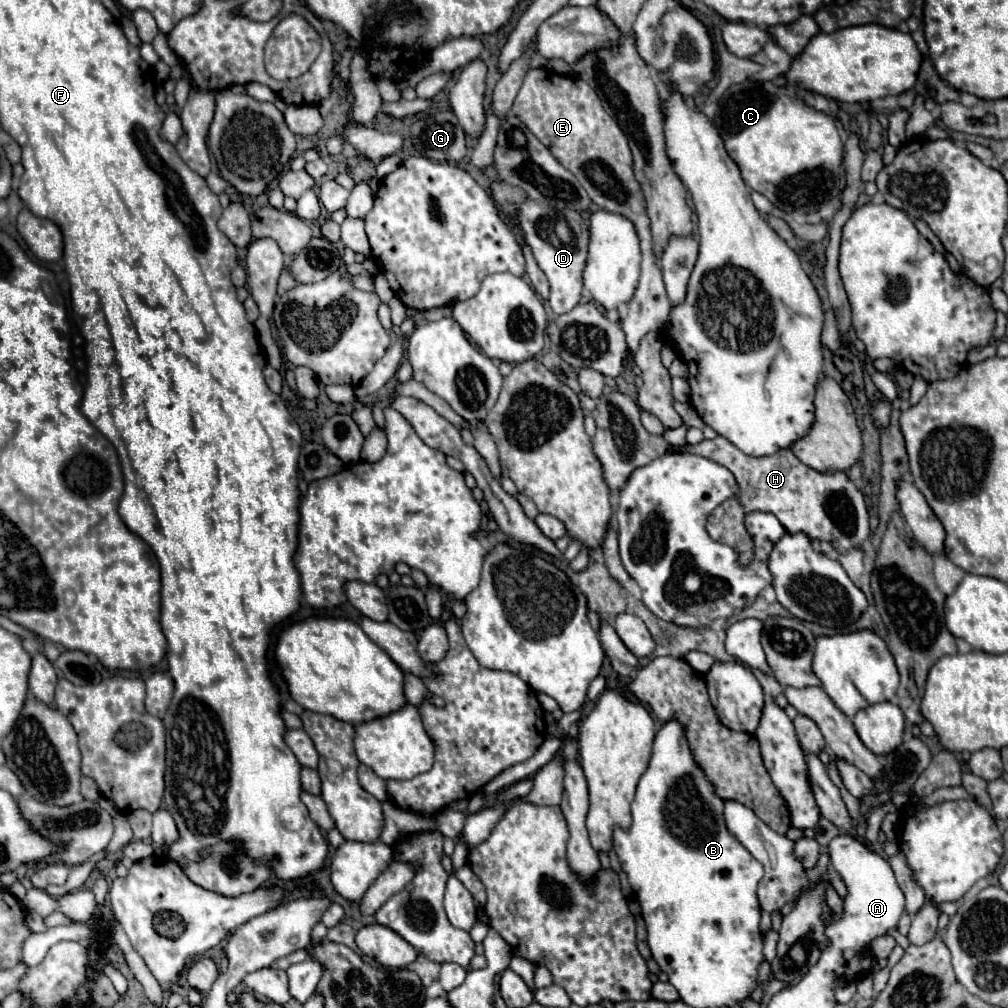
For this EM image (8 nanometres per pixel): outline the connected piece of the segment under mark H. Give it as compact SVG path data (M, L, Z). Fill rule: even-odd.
M718 436L714 440L704 440L696 446L686 446L682 450L690 450L694 454L706 456L724 468L728 468L738 484L738 494L724 500L710 516L708 516L708 534L714 540L724 540L724 544L732 544L744 552L744 560L748 560L748 550L740 544L740 526L742 518L748 512L772 512L782 526L790 532L804 532L812 542L830 542L838 554L844 554L848 548L862 548L870 538L868 512L864 504L862 492L850 482L846 472L822 474L806 464L802 464L790 450L776 452L772 456L746 456L732 442Z

